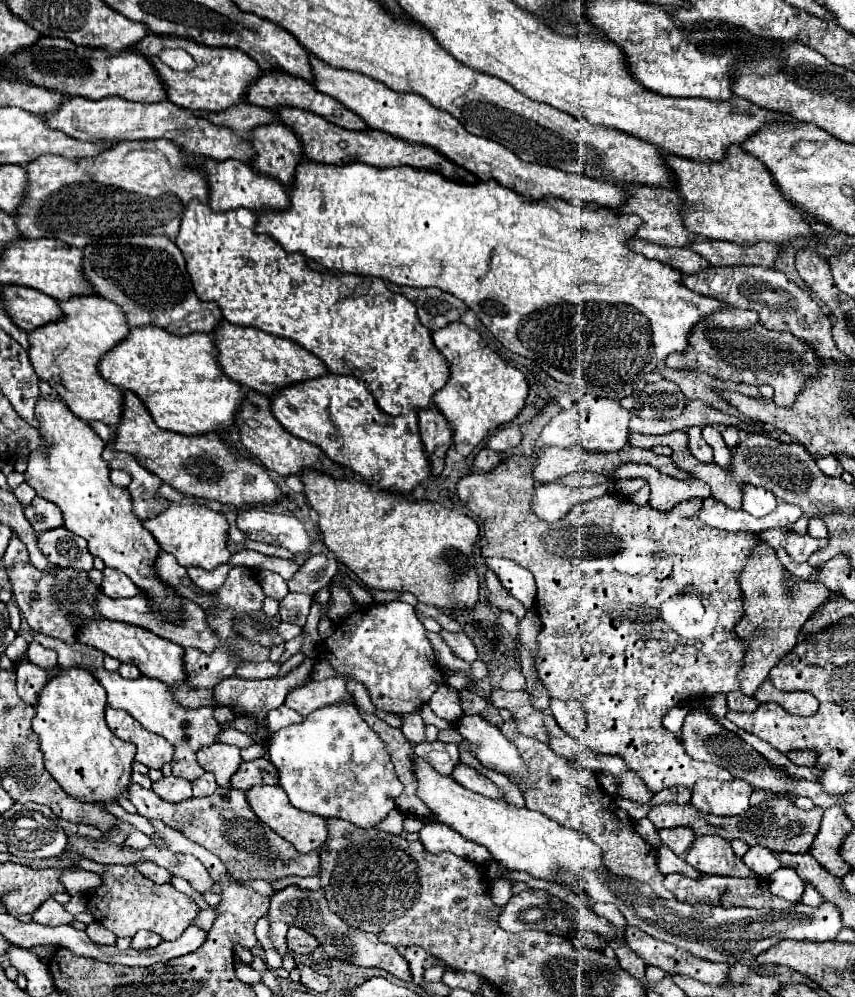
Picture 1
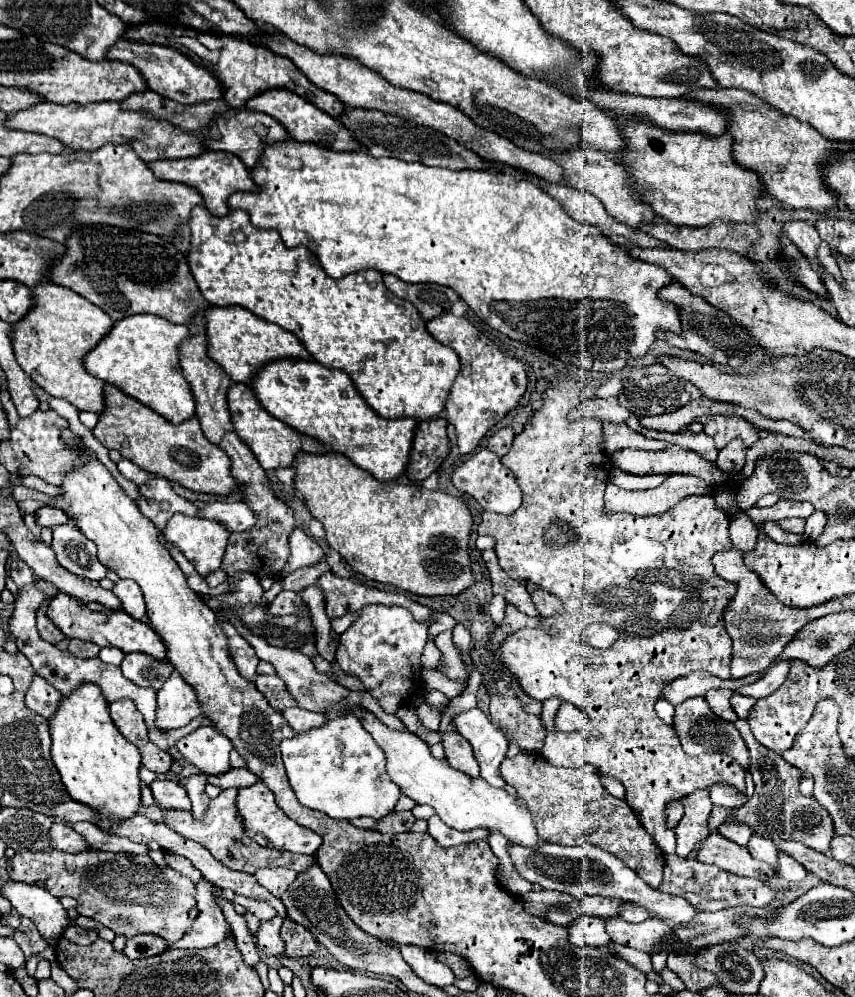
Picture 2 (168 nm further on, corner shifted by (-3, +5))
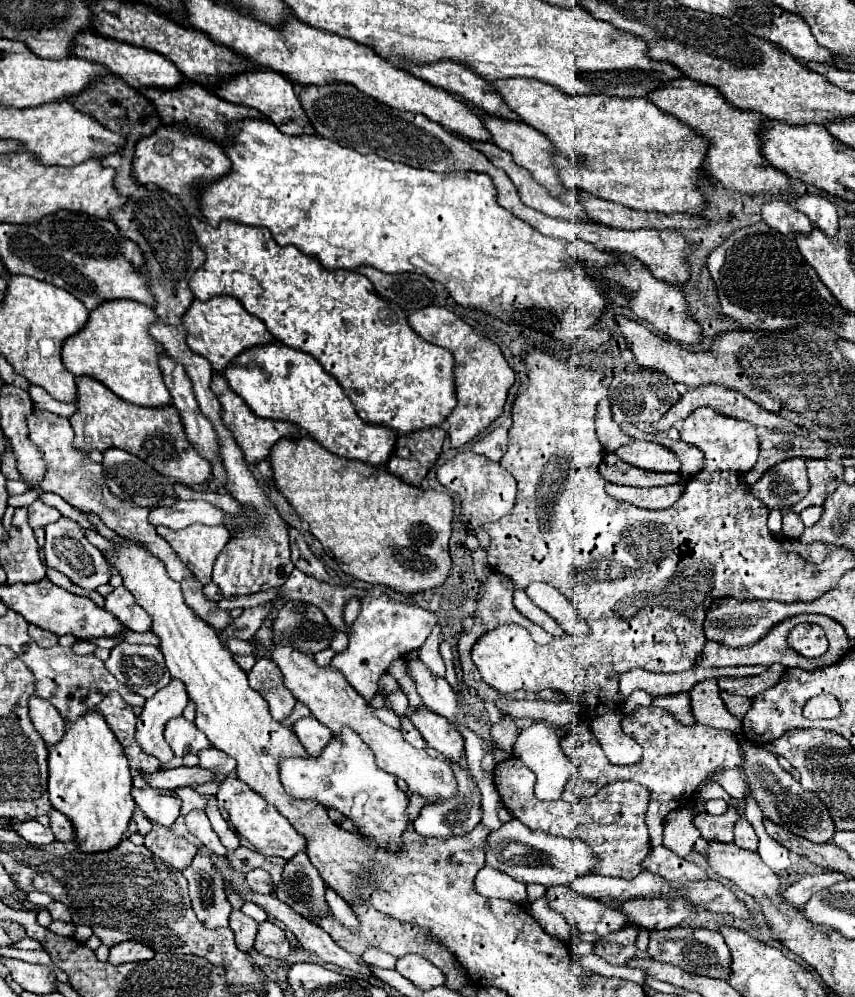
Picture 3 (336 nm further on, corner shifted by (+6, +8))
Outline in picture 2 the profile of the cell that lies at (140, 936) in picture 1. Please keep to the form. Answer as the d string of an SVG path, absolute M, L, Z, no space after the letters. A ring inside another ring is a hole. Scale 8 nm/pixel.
M136 935L132 939L128 939L126 947L124 947L124 955L130 959L142 959L142 957L152 957L152 955L160 955L166 949L166 941L160 939L158 935Z

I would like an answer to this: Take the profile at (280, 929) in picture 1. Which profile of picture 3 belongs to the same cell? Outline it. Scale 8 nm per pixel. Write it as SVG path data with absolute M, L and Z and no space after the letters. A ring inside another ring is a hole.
M233 909L229 918L229 928L235 934L237 948L243 952L249 952L253 948L253 942L255 942L257 922L251 920L249 916L245 916L240 909Z

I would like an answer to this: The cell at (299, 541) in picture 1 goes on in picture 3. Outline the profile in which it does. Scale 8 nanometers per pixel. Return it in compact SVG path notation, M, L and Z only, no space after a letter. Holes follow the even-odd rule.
M177 500L173 506L151 508L149 520L153 526L183 530L191 524L223 524L225 512L205 500Z

